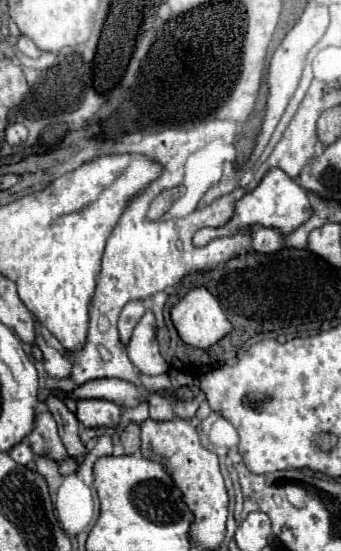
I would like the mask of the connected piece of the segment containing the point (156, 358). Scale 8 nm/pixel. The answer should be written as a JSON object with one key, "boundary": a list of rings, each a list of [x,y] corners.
{"boundary":[[[146,311],[132,331],[128,343],[128,357],[136,369],[144,375],[162,375],[168,371],[168,363],[160,355],[160,345],[156,341],[156,319],[152,311]]]}

